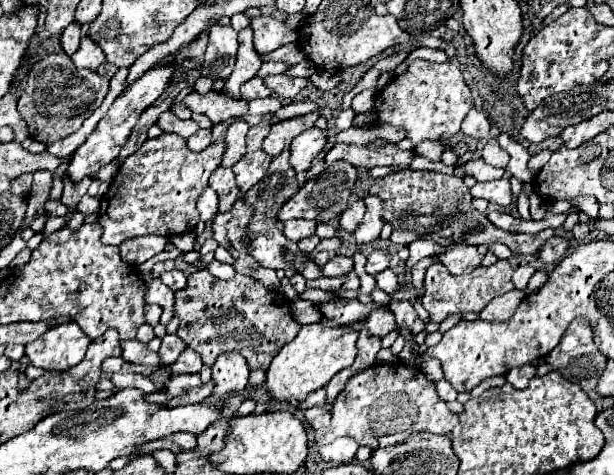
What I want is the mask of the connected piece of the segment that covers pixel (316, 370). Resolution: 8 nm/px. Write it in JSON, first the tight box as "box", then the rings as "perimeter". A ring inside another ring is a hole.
{"box":[266,323,358,403],"perimeter":[[[312,323],[312,325],[304,325],[296,339],[290,341],[270,363],[268,371],[266,371],[266,389],[268,389],[268,397],[272,403],[288,403],[292,399],[296,401],[304,401],[312,391],[316,391],[318,387],[324,387],[338,371],[342,371],[344,367],[352,365],[354,357],[356,357],[356,339],[358,333],[354,329],[346,329],[346,327],[328,327],[324,323]]]}

